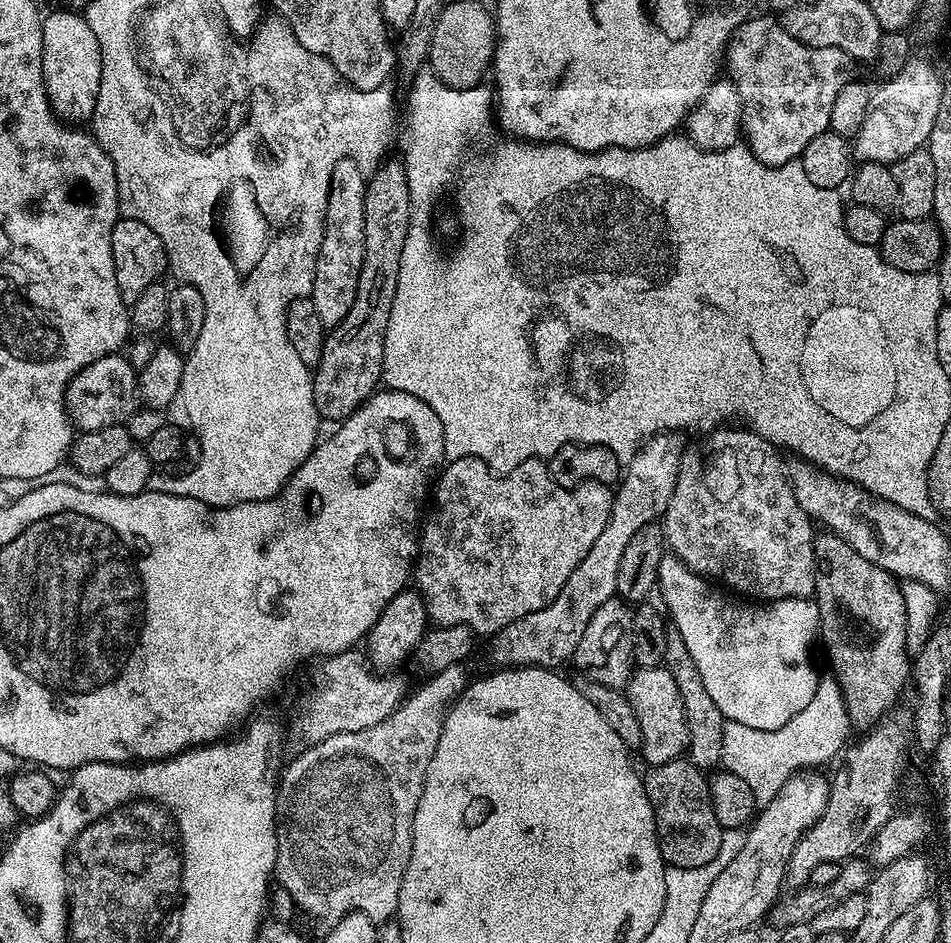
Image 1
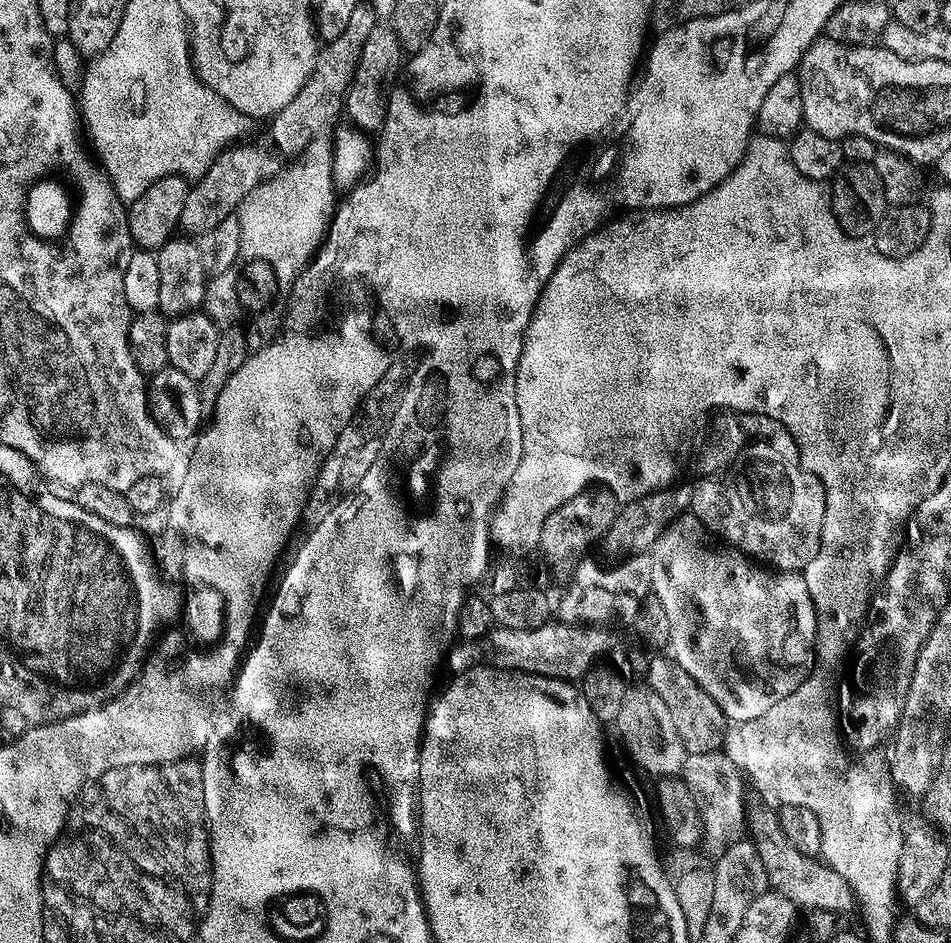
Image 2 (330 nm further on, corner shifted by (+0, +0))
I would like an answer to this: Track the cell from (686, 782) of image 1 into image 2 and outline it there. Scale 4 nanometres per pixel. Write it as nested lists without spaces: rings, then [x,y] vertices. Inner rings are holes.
[[[717,750],[714,752],[690,752],[684,757],[684,770],[682,778],[686,782],[686,786],[690,790],[690,794],[694,794],[694,806],[698,806],[698,814],[700,815],[700,824],[704,827],[704,834],[702,837],[703,847],[708,847],[709,857],[715,858],[721,856],[723,852],[733,844],[737,838],[743,837],[746,832],[746,799],[744,800],[744,784],[746,788],[746,780],[742,775],[740,767],[732,760],[731,756],[728,755],[727,751]]]

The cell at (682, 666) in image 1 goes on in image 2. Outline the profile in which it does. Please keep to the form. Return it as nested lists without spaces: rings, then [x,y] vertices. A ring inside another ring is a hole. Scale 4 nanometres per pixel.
[[[760,803],[764,804],[747,805],[746,818],[752,845],[758,850],[758,858],[762,858],[762,870],[766,872],[769,889],[795,904],[800,910],[817,908],[845,914],[844,912],[850,911],[851,908],[855,909],[856,896],[846,884],[845,878],[828,867],[824,860],[803,856],[798,846],[794,846],[794,842],[790,842],[790,838],[782,834],[779,811],[771,803]]]

